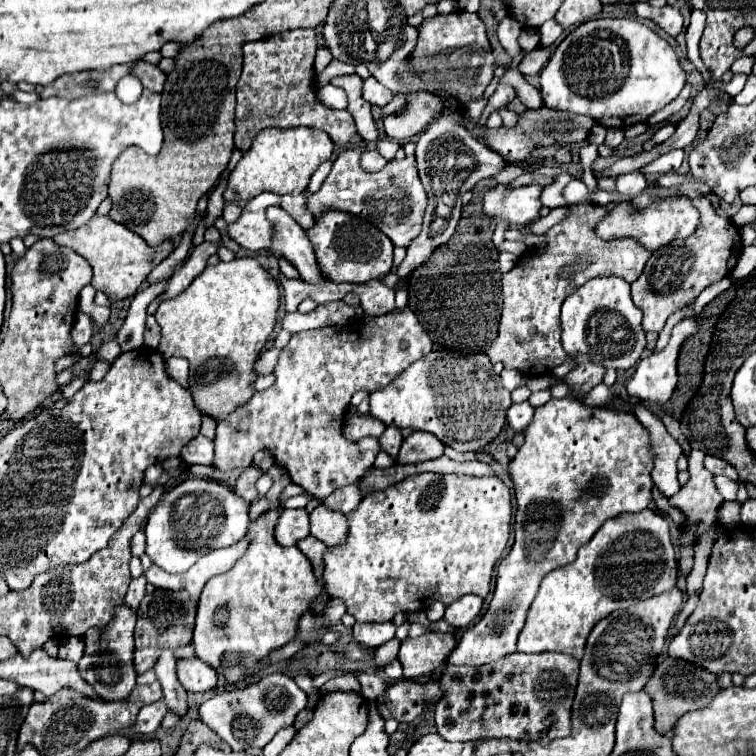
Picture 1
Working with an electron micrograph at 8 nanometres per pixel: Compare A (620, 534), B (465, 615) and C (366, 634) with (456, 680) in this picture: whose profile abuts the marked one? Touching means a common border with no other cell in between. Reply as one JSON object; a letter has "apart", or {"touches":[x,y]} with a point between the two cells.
{"A":{"touches":[550,651]},"B":"apart","C":"apart"}

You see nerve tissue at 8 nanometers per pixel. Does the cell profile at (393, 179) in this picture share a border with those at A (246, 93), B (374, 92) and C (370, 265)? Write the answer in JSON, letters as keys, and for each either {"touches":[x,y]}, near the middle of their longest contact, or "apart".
{"A":{"touches":[350,147]},"B":"apart","C":{"touches":[360,217]}}

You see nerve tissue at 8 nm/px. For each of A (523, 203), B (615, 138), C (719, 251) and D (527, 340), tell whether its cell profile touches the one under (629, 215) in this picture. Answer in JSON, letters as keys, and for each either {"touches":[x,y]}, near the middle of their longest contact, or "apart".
{"A":"apart","B":"apart","C":{"touches":[690,235]},"D":{"touches":[618,237]}}

